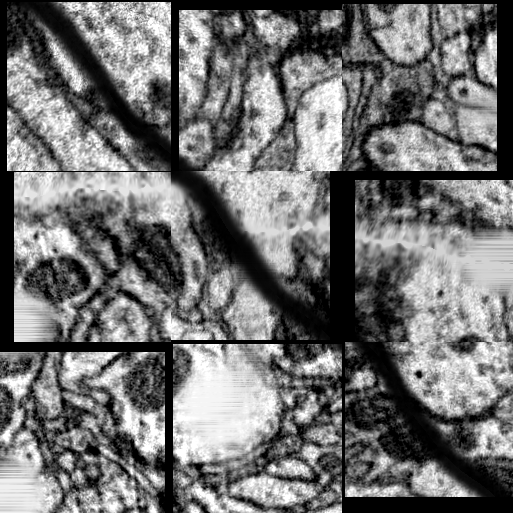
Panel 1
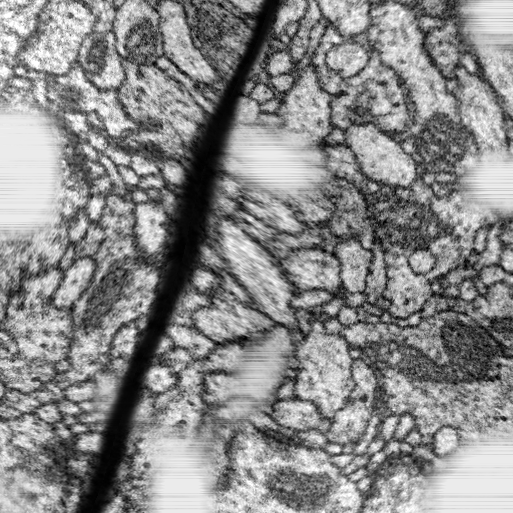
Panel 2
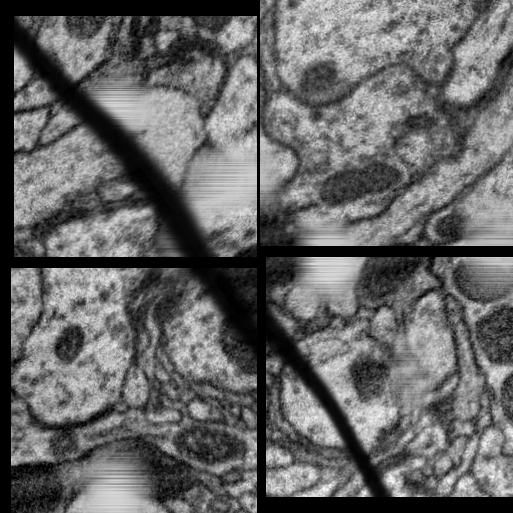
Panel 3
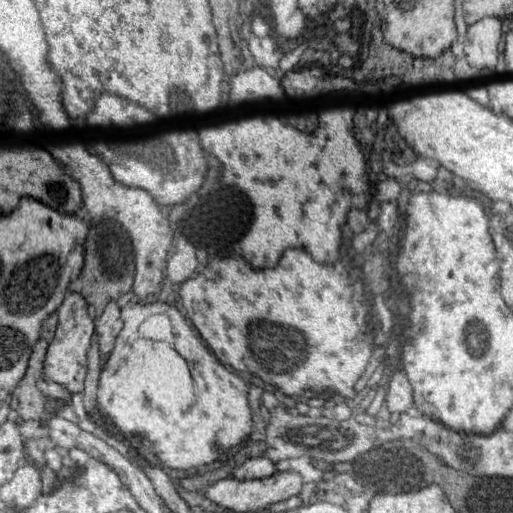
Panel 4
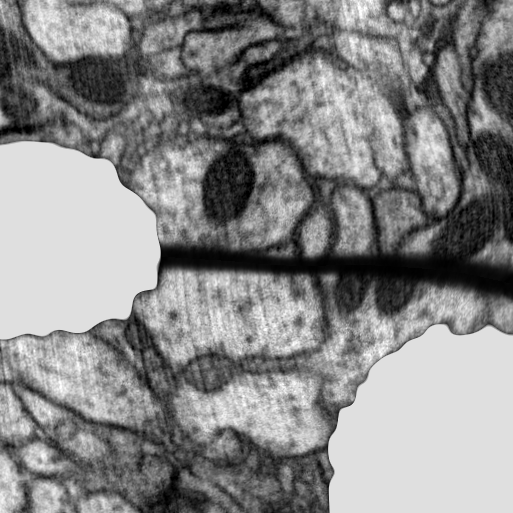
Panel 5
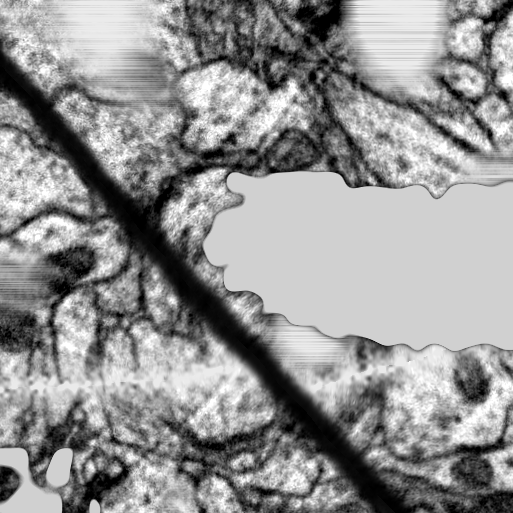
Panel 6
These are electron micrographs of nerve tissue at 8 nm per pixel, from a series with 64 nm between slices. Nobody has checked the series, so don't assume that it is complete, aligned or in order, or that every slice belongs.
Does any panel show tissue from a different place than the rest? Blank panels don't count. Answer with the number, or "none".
2

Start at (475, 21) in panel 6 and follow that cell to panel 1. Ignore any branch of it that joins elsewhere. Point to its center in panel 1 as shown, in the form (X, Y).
(455, 51)

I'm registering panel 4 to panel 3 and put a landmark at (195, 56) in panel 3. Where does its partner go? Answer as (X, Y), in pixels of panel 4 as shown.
(310, 68)

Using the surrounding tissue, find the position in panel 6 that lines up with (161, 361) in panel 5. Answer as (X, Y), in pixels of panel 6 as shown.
(338, 167)

